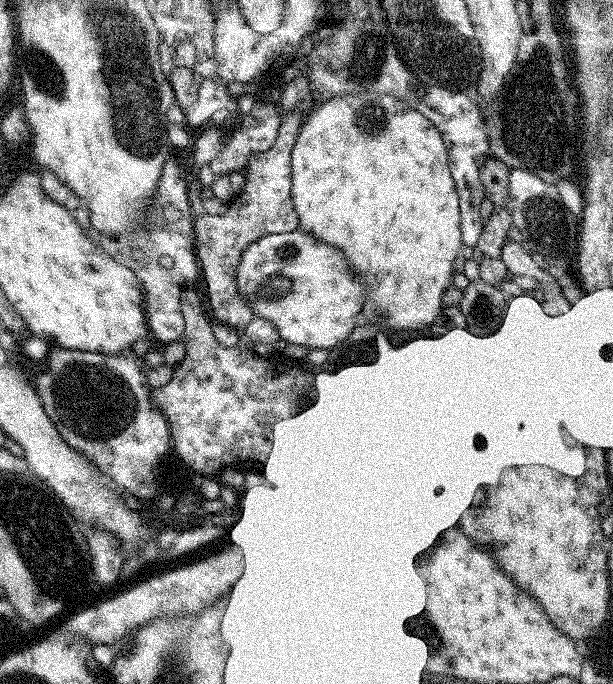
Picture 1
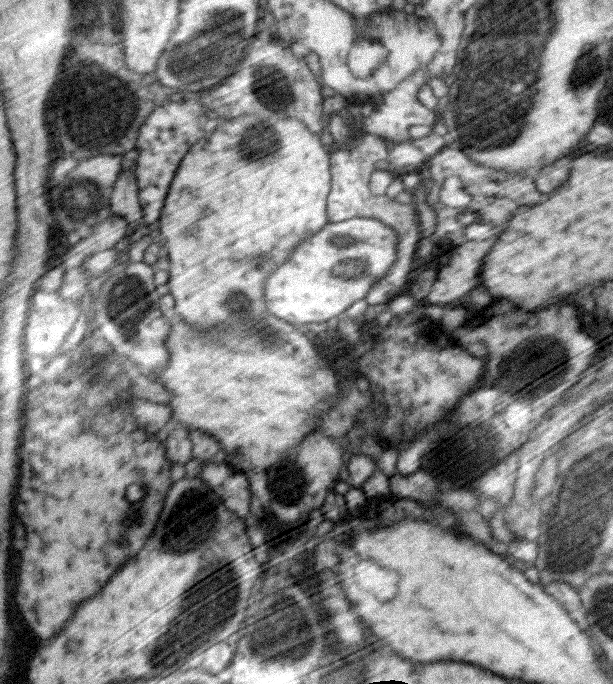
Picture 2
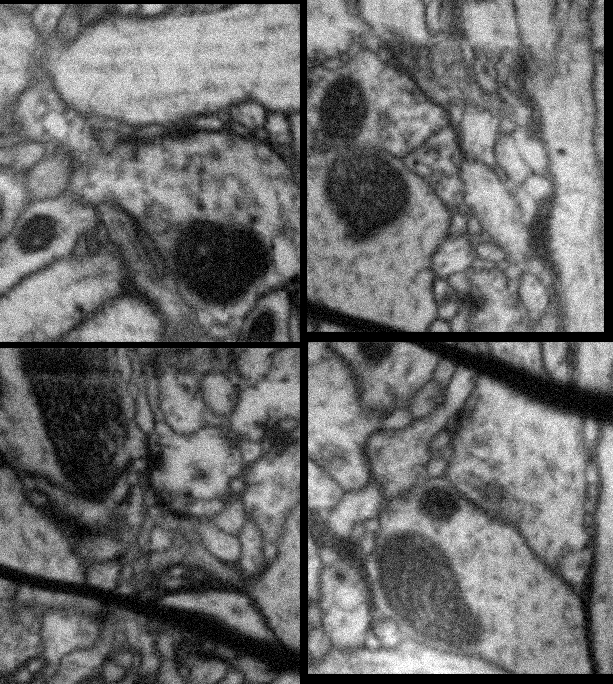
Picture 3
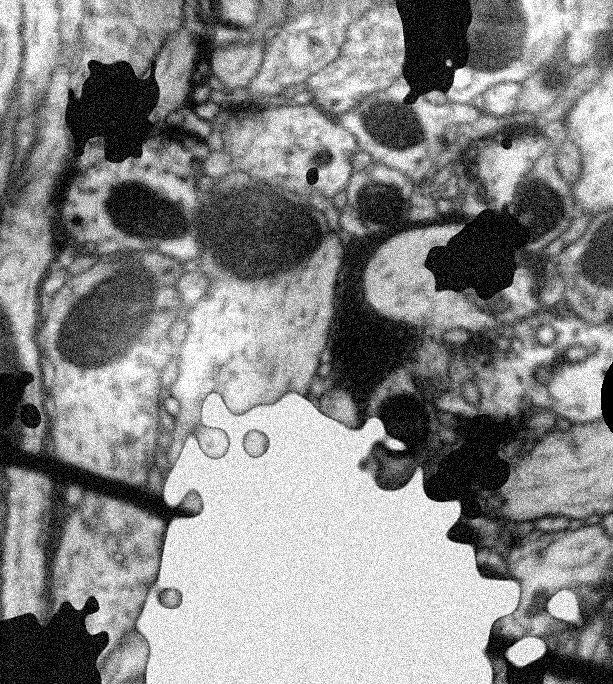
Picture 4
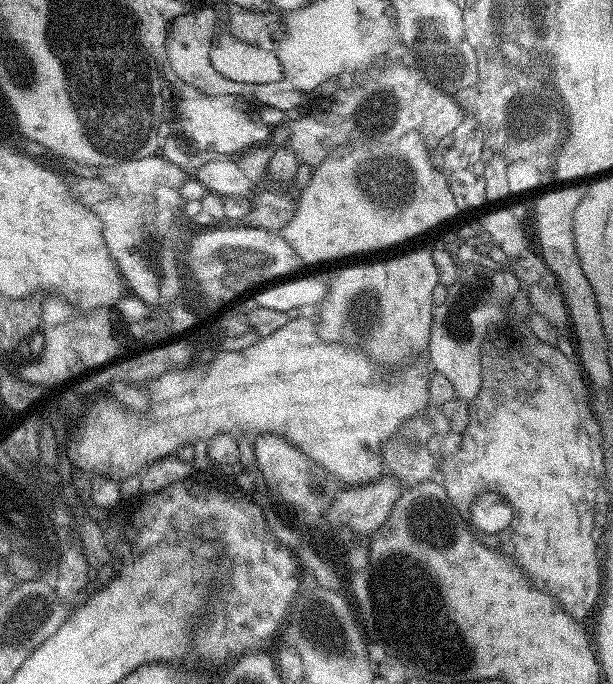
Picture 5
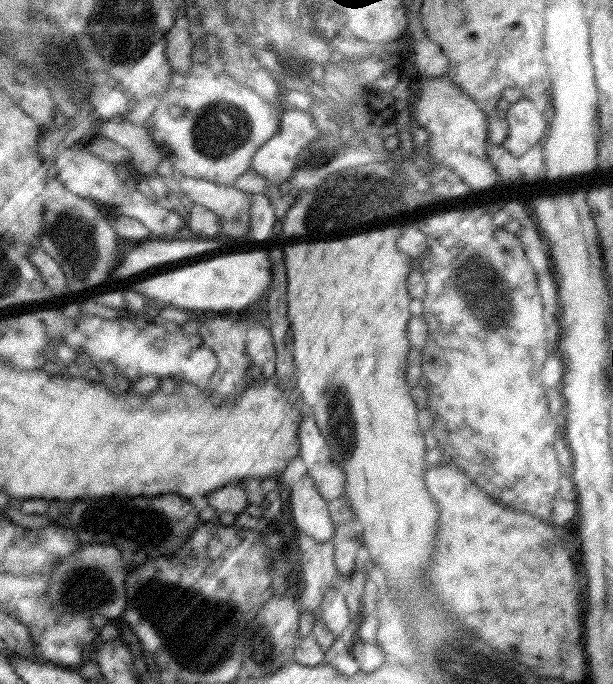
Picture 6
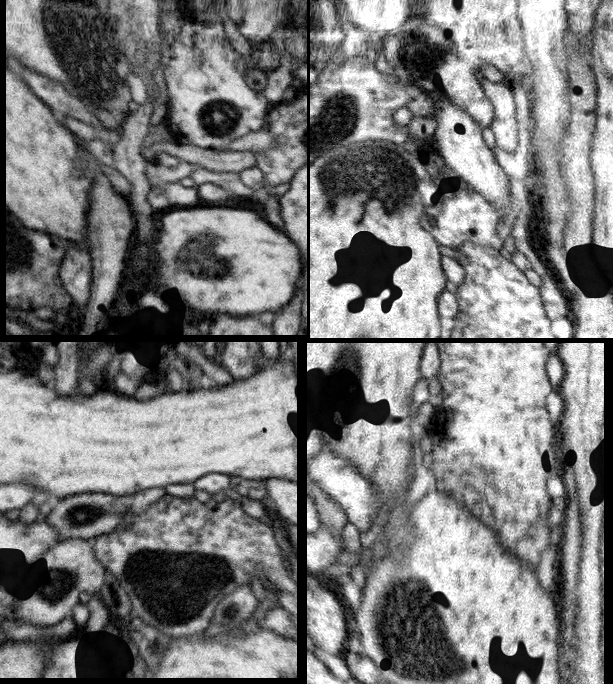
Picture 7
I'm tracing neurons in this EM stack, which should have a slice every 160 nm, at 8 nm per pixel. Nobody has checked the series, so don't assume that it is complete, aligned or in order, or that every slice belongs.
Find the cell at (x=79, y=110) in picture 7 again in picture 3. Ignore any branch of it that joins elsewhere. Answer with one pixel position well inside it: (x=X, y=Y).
(x=94, y=515)

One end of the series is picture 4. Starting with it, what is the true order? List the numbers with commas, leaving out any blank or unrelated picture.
4, 6, 7, 3, 5, 2, 1

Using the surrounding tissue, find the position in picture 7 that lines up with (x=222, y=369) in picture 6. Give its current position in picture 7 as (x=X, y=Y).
(x=206, y=384)

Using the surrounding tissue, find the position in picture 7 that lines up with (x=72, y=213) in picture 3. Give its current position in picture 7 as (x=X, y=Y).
(x=67, y=569)

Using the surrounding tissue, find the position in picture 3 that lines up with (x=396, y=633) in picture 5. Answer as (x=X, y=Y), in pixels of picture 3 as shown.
(x=396, y=597)

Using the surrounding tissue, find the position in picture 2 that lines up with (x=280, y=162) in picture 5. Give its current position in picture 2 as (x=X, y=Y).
(x=347, y=151)

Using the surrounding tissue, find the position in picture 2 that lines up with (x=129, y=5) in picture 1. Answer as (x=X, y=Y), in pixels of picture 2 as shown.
(x=486, y=27)

